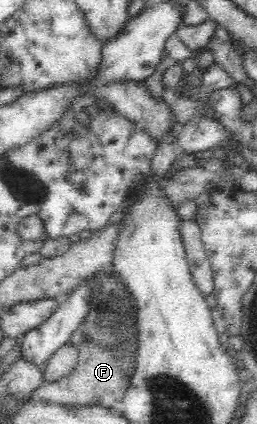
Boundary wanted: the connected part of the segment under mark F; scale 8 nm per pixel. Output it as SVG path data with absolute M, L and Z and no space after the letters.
M119 283L118 291L110 297L109 303L99 310L97 325L109 329L114 334L113 344L105 344L95 336L85 335L84 341L78 347L78 360L75 369L65 377L45 386L34 389L30 394L33 399L42 399L59 404L101 404L104 407L120 406L126 389L129 387L133 372L136 370L138 352L139 327L135 303L132 303L131 292L127 291L125 283Z

